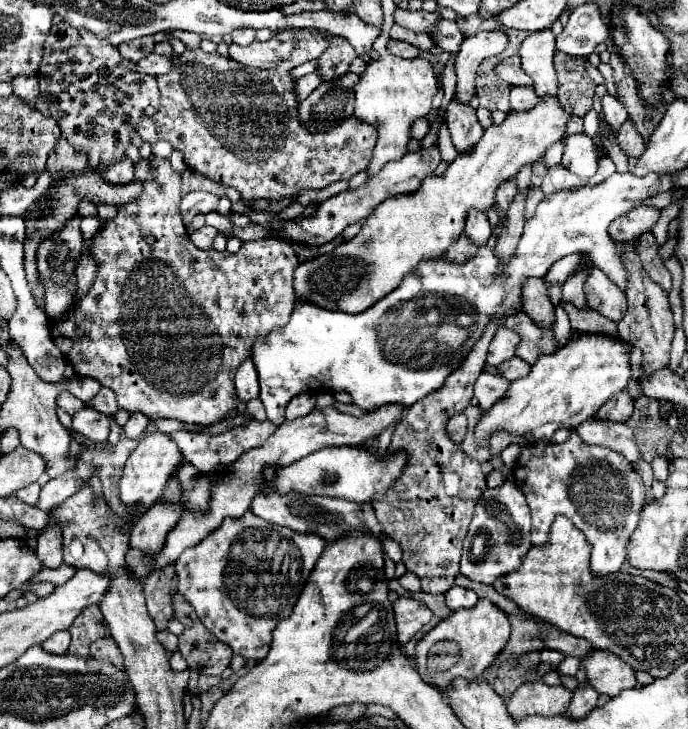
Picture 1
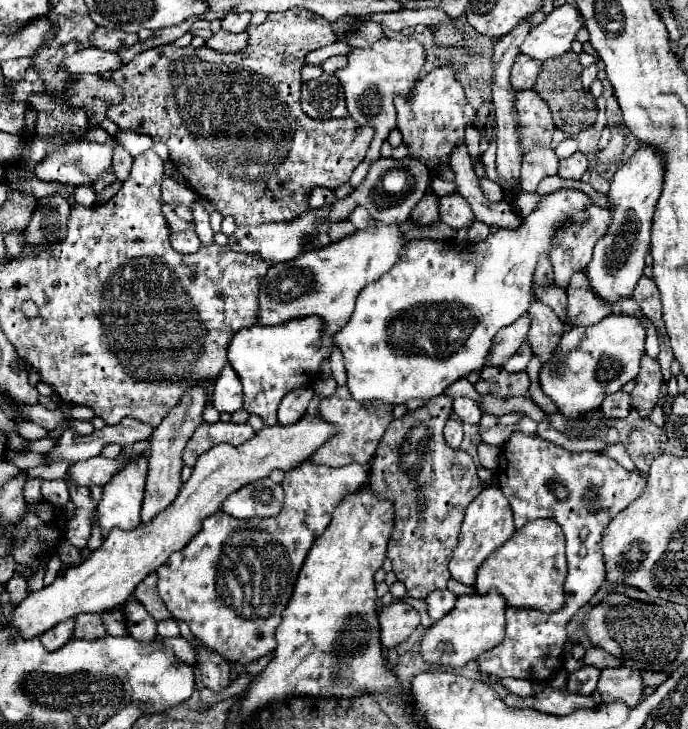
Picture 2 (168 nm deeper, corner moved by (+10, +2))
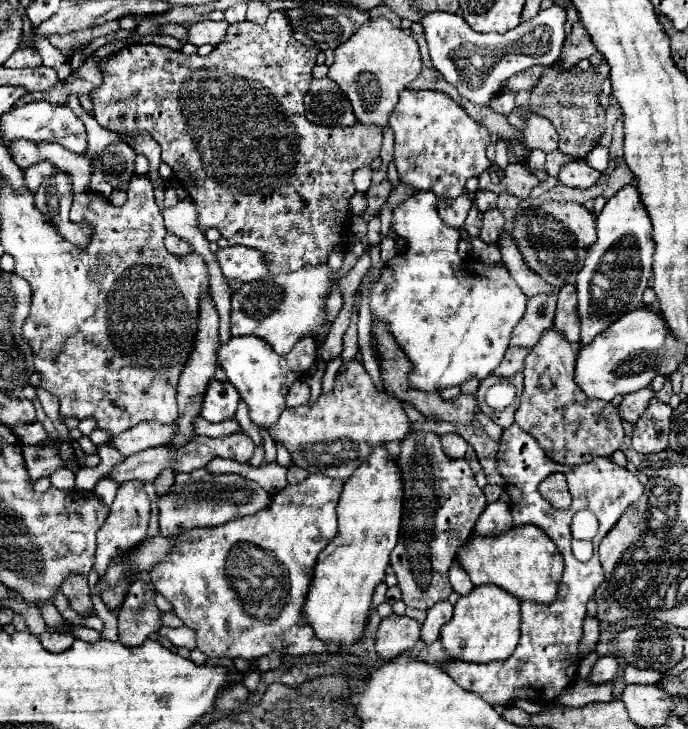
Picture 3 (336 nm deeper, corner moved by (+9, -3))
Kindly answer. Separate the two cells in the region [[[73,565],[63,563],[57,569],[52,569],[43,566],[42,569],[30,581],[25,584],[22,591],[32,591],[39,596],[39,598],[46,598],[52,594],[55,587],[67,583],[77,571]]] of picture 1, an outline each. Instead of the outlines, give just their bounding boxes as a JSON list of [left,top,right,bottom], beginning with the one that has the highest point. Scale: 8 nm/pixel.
[[29,563,77,587],[22,581,55,598]]

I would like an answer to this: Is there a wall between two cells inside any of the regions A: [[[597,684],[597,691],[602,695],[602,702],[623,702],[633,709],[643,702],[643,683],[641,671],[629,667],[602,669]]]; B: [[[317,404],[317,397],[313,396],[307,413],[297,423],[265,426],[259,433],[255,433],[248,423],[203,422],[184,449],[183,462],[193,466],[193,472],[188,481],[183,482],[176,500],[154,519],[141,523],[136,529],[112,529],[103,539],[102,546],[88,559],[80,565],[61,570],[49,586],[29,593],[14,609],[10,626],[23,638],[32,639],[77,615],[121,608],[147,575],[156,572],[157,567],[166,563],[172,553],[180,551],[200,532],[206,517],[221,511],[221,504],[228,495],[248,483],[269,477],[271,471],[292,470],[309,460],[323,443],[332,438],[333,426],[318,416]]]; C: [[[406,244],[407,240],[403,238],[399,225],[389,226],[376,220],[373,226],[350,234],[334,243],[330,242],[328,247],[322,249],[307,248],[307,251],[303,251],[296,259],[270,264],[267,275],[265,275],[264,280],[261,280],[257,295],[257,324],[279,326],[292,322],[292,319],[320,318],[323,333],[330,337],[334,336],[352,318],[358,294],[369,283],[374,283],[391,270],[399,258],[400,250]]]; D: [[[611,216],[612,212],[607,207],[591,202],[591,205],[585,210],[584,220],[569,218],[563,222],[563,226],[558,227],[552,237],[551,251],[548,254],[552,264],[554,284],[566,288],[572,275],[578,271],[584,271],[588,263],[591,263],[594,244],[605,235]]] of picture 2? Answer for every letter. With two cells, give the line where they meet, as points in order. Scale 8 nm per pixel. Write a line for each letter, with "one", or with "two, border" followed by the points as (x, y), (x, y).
A: one
B: two, border (255, 434), (242, 444), (235, 446), (228, 442), (219, 442), (206, 450), (193, 465)
C: one
D: one

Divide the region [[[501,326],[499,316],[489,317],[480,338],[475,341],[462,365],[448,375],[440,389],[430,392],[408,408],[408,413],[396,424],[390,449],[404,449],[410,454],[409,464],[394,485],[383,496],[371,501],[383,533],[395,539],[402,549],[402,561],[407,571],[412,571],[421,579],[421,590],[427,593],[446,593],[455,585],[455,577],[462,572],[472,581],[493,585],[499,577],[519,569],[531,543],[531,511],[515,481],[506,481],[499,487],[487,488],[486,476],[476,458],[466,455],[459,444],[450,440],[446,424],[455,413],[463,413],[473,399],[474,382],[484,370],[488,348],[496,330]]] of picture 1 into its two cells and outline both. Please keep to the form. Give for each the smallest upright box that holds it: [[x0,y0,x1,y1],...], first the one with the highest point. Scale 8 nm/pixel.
[[371,316,501,593],[459,481,531,585]]

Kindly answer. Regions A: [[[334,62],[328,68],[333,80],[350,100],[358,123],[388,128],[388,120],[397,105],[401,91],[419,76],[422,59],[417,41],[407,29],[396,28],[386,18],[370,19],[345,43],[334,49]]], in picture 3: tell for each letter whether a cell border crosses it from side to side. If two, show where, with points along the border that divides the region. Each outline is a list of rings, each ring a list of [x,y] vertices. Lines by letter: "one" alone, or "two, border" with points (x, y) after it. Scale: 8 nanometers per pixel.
A: one

